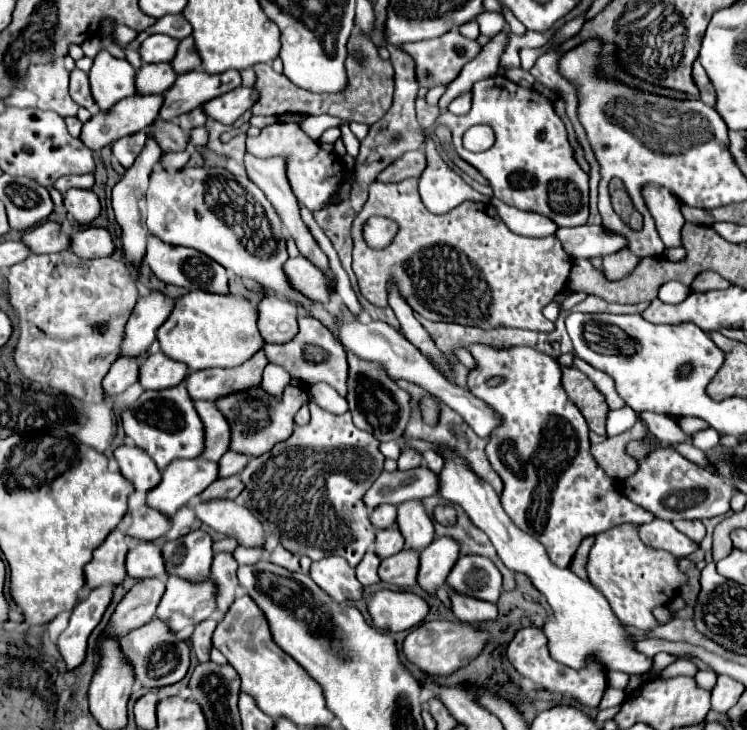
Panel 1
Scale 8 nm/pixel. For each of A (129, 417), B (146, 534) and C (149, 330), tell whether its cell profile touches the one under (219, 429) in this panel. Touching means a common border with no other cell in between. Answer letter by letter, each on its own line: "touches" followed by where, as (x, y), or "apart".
A: touches (203, 428)
B: apart
C: apart

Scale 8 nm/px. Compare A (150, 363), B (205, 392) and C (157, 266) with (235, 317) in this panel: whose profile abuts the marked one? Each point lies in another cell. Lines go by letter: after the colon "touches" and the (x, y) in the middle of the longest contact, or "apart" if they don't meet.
A: touches (173, 359)
B: touches (226, 367)
C: touches (209, 292)

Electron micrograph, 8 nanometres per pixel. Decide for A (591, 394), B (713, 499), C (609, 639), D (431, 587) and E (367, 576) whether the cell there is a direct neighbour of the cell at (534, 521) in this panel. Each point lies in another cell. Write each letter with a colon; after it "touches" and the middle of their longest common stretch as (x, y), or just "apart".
A: touches (572, 400)
B: touches (633, 501)
C: touches (529, 535)
D: apart
E: apart

